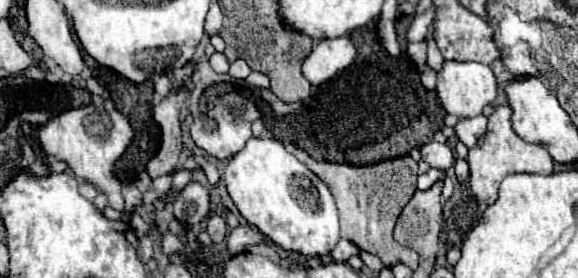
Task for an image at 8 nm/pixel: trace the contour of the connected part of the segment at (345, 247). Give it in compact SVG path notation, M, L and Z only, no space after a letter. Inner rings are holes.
M340 239L332 251L334 261L348 261L348 257L352 257L352 255L358 255L358 247L348 239Z

